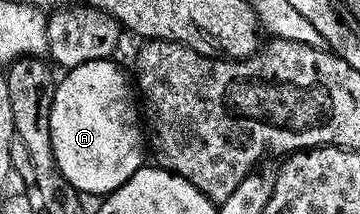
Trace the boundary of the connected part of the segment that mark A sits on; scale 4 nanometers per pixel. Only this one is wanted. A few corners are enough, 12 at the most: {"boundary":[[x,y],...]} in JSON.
{"boundary":[[117,61],[58,82],[52,148],[83,196],[109,196],[148,158]]}

